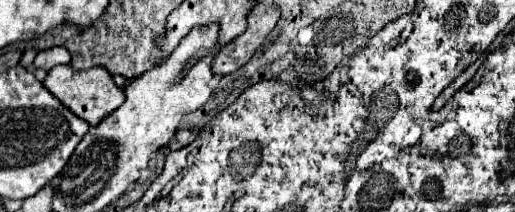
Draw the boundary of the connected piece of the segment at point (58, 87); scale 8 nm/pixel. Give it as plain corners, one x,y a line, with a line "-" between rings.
55,66
49,70
43,84
55,98
59,98
71,112
75,112
79,118
83,118
91,126
101,122
107,114
111,114
125,102
125,92
113,82
113,76
103,66
89,68
89,70
73,70
71,66

